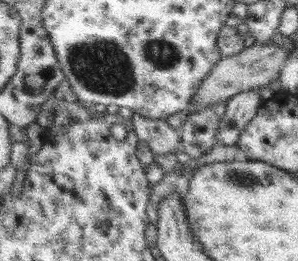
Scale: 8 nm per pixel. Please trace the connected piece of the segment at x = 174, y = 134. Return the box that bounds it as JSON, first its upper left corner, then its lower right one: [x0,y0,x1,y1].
[132,113,181,155]

